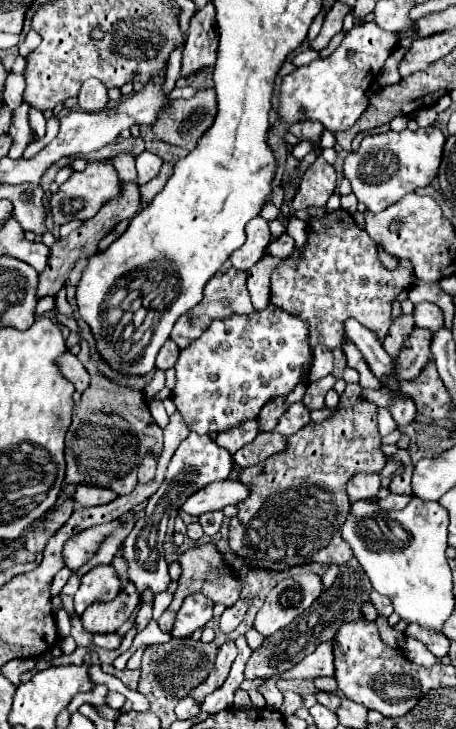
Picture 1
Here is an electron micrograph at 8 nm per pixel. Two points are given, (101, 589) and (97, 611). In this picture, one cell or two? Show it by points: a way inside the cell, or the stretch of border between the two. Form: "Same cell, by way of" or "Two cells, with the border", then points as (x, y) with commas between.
Two cells, with the border (81, 615), (96, 600), (112, 601), (123, 587)

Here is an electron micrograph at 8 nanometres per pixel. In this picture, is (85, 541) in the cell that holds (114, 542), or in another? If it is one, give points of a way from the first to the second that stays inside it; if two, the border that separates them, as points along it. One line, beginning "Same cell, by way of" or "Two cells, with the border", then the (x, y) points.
Two cells, with the border (77, 573), (86, 562), (89, 562), (97, 554), (101, 545), (105, 545), (105, 541), (116, 530), (123, 527), (123, 521)

